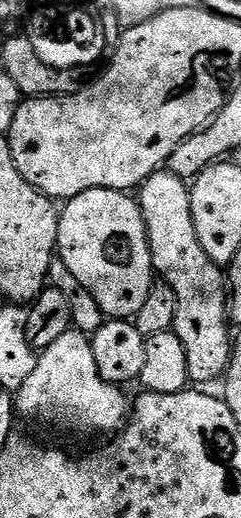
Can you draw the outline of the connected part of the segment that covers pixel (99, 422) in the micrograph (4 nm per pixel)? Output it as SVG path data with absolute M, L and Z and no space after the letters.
M71 327L52 347L41 350L28 379L16 392L19 414L42 425L55 425L66 433L106 433L113 435L125 426L132 405L121 388L109 385L96 367L92 340L81 329Z

